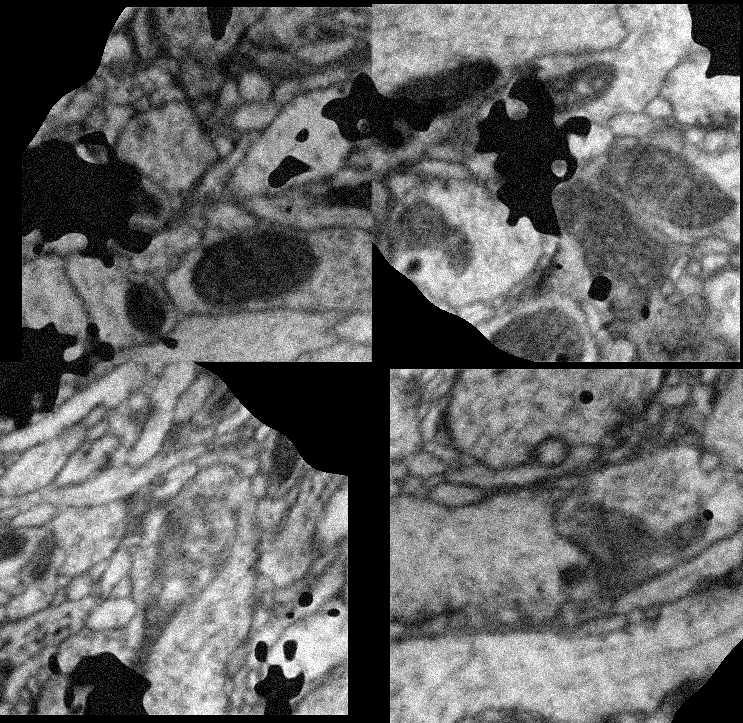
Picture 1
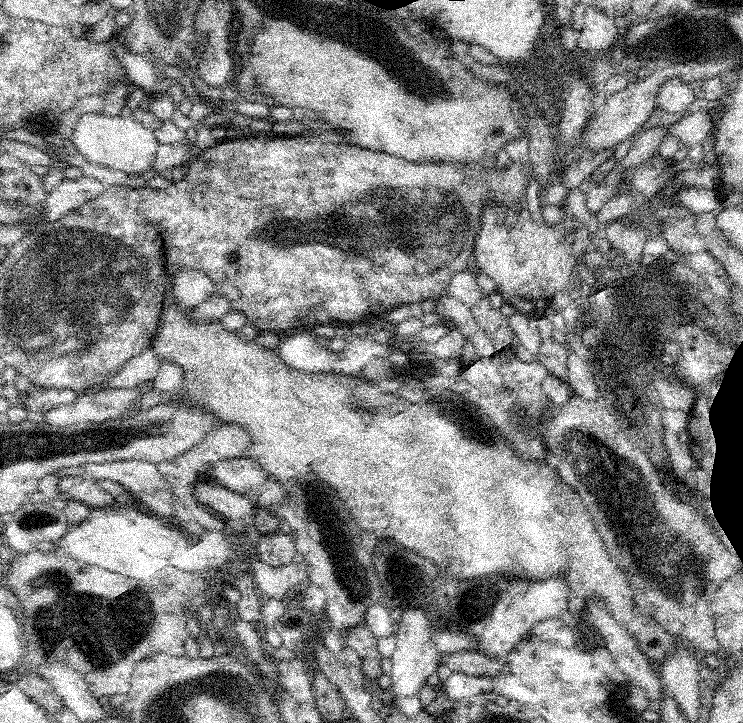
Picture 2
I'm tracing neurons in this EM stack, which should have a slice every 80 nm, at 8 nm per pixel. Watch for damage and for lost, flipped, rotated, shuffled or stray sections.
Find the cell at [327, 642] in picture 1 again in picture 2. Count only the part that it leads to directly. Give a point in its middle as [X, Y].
[123, 144]

